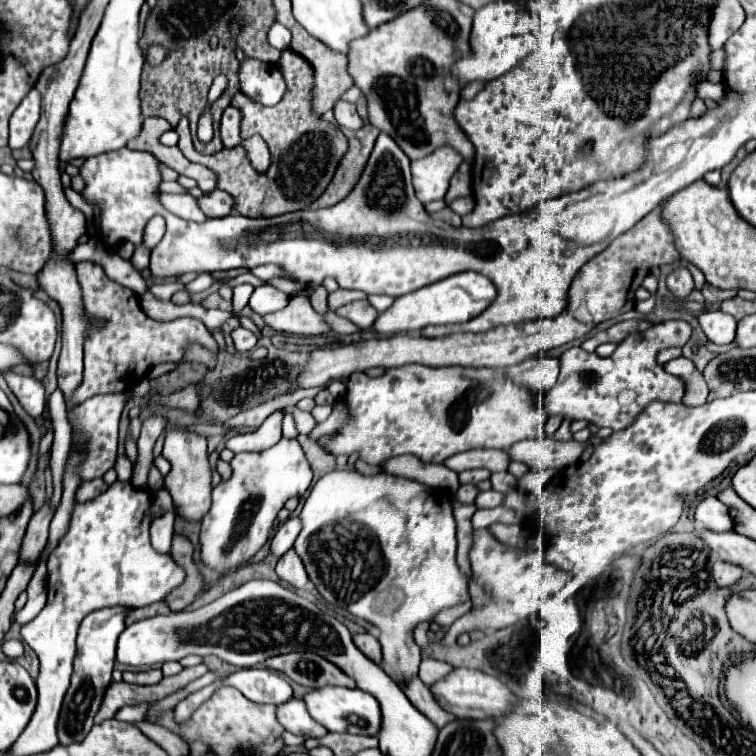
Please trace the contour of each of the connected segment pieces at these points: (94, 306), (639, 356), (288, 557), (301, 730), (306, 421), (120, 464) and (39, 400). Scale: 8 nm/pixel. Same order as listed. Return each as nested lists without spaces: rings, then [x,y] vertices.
[[[79,262],[77,278],[83,288],[83,304],[93,318],[105,318],[107,326],[93,330],[85,340],[85,372],[83,382],[71,402],[83,402],[95,394],[129,392],[137,382],[141,382],[147,372],[165,362],[179,364],[191,344],[201,344],[209,350],[217,350],[217,342],[201,320],[181,317],[171,322],[157,322],[149,318],[141,306],[135,292],[107,278],[105,270],[95,262]]]
[[[667,320],[651,326],[645,332],[629,334],[617,344],[615,352],[607,358],[599,358],[595,352],[585,352],[573,346],[561,356],[561,374],[557,384],[545,394],[545,408],[549,416],[563,416],[571,420],[589,420],[599,428],[623,430],[627,428],[651,400],[657,402],[681,402],[685,394],[685,382],[657,362],[657,354],[663,348],[683,347],[691,338],[691,326],[685,320]]]
[[[293,548],[287,550],[287,554],[283,554],[283,558],[279,558],[277,576],[295,588],[307,588],[307,584],[309,584],[305,566]]]
[[[291,698],[285,704],[277,706],[277,720],[287,732],[303,738],[323,738],[327,734],[327,728],[311,720],[305,702],[299,698]]]
[[[289,406],[287,412],[291,412],[291,416],[293,416],[293,420],[295,420],[295,426],[297,426],[297,432],[299,432],[299,434],[311,434],[311,430],[317,426],[315,418],[313,418],[309,412],[299,410],[297,406]]]
[[[117,456],[117,462],[113,468],[117,472],[117,478],[123,478],[125,482],[131,480],[131,460],[127,456]]]
[[[7,372],[5,380],[7,380],[11,392],[17,396],[19,404],[23,406],[23,410],[33,418],[39,418],[45,410],[45,388],[43,388],[43,384],[33,376],[19,376],[13,372]]]

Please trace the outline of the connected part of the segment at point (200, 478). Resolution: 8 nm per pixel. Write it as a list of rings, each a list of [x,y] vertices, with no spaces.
[[[177,424],[167,426],[167,438],[163,446],[163,456],[169,460],[171,470],[165,476],[165,488],[173,498],[173,512],[189,522],[201,522],[201,518],[211,508],[211,466],[207,460],[207,440],[205,436],[181,430]]]

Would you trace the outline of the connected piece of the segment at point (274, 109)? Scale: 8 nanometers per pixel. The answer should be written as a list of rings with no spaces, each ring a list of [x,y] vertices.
[[[285,50],[277,62],[287,90],[283,94],[283,100],[275,106],[263,106],[253,102],[243,92],[237,92],[231,101],[231,105],[241,108],[241,138],[249,138],[253,134],[259,134],[265,138],[269,152],[271,152],[271,168],[265,174],[259,174],[251,168],[243,146],[235,148],[223,148],[213,156],[203,156],[193,148],[191,134],[189,134],[189,120],[181,118],[175,132],[179,134],[179,150],[185,154],[187,160],[195,164],[203,164],[217,176],[219,190],[227,192],[235,200],[235,212],[241,216],[251,218],[269,218],[279,216],[285,212],[305,210],[313,200],[317,200],[327,184],[333,178],[333,172],[341,160],[341,156],[347,150],[347,138],[343,132],[323,122],[321,118],[313,116],[311,112],[311,84],[313,84],[313,68],[305,58],[295,54],[293,50]]]

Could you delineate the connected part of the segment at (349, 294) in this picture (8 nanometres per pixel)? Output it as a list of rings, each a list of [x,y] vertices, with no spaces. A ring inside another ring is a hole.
[[[337,290],[335,292],[335,304],[347,304],[353,300],[363,300],[367,298],[367,294],[363,292],[353,292],[353,290]]]

